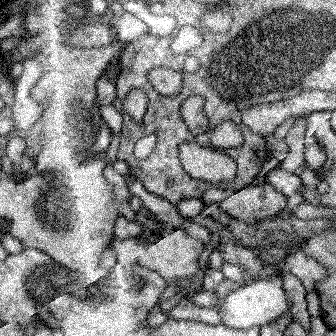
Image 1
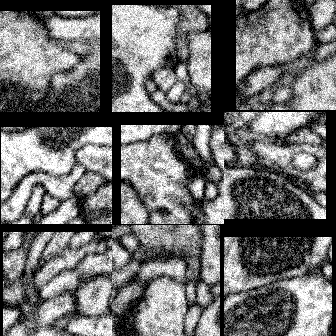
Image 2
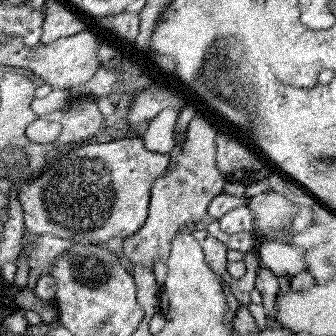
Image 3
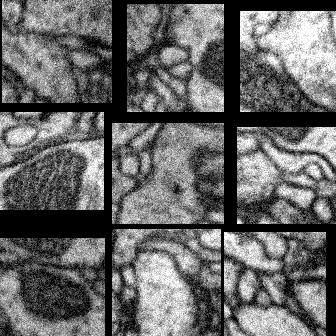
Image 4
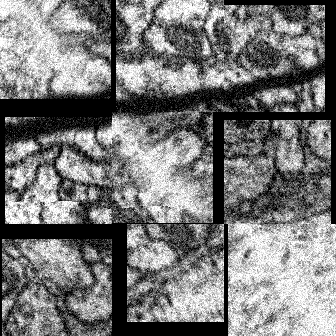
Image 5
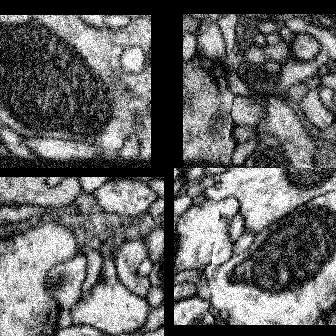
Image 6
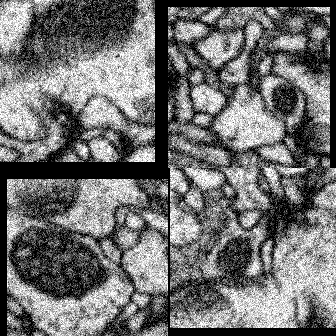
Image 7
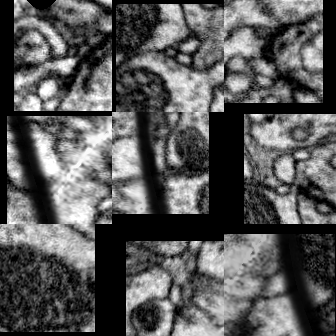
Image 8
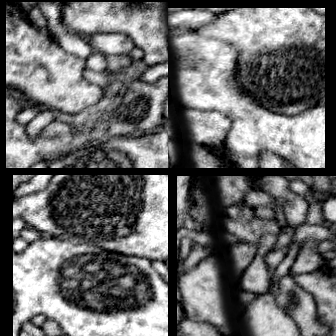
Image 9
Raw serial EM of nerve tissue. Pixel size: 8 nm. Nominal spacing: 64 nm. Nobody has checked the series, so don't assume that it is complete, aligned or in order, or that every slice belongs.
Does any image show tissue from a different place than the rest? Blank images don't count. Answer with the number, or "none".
5

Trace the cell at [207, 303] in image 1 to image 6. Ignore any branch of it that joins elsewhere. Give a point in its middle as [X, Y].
[154, 298]

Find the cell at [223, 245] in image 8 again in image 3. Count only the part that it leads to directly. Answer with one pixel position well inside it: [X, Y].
[267, 284]

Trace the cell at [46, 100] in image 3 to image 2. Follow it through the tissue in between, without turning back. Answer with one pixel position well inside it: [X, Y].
[306, 136]

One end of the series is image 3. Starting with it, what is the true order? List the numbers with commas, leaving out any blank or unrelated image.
3, 4, 2, 9, 7, 8, 6, 1

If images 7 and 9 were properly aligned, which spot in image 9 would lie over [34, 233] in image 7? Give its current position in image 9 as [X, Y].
[81, 257]

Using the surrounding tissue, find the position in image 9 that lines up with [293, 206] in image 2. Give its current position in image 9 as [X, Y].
[71, 189]

